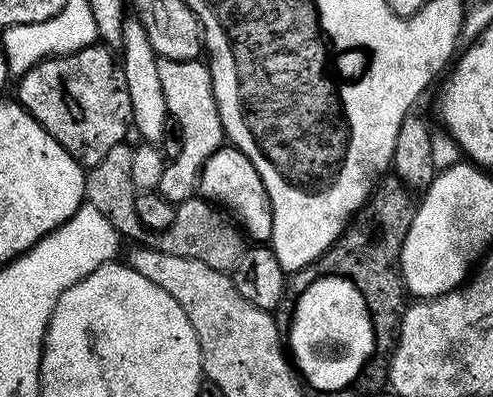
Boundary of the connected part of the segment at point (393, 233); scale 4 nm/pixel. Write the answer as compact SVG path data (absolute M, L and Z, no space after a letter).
M383 177L366 205L358 211L356 221L346 227L342 237L325 250L316 263L319 275L345 276L364 296L374 329L374 354L382 364L389 363L396 348L408 305L406 281L402 275L402 249L408 228L412 228L415 209L416 198L411 190L399 178Z

